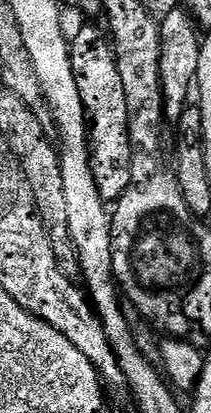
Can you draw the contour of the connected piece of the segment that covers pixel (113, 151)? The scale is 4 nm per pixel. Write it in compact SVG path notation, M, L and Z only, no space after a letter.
M87 24L75 40L70 41L71 65L77 78L77 90L81 90L81 102L87 110L89 121L89 147L91 169L97 190L105 202L114 202L125 194L131 177L131 143L129 142L129 106L125 102L125 86L121 86L121 74L117 70L115 53L110 43L103 44L105 36L99 28Z

